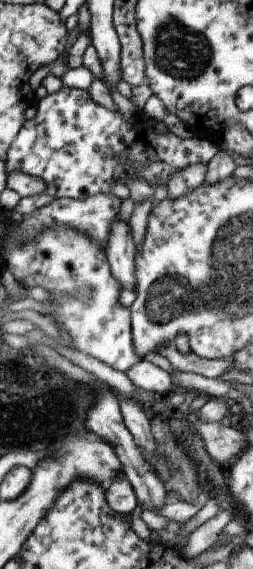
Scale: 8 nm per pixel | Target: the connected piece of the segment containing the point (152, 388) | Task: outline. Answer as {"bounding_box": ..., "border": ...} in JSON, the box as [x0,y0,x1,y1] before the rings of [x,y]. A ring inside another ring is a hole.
{"bounding_box":[124,360,176,396],"border":[[[146,360],[137,361],[135,365],[131,365],[124,373],[136,388],[144,391],[149,391],[153,394],[159,393],[164,396],[176,391],[169,374],[164,369]]]}

